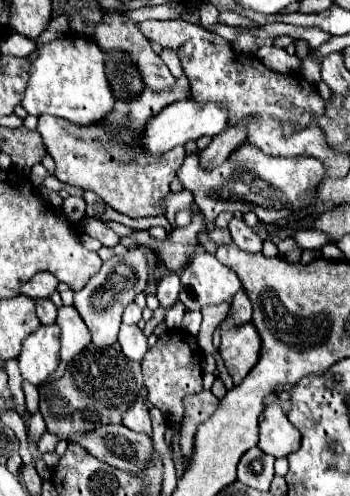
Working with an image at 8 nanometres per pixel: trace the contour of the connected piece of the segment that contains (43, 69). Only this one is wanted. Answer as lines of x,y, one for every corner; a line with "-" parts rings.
67,35
41,47
39,57
33,61
29,87
25,89
23,109
29,115
53,115
67,119
69,123
89,127
103,121
113,111
113,95
105,77
103,53
99,47
81,35

